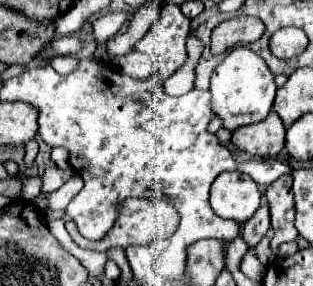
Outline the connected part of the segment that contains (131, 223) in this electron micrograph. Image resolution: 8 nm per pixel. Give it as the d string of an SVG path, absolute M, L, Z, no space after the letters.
M128 198L125 201L121 201L119 207L133 207L133 209L123 209L119 213L119 217L117 217L111 231L107 233L107 237L103 237L101 241L87 241L87 239L83 239L75 230L73 221L65 223L66 230L79 247L106 252L111 247L123 247L123 249L127 249L129 245L149 245L155 239L173 235L175 229L177 229L177 225L179 225L179 213L169 203L157 203L157 201L151 201L151 199Z

